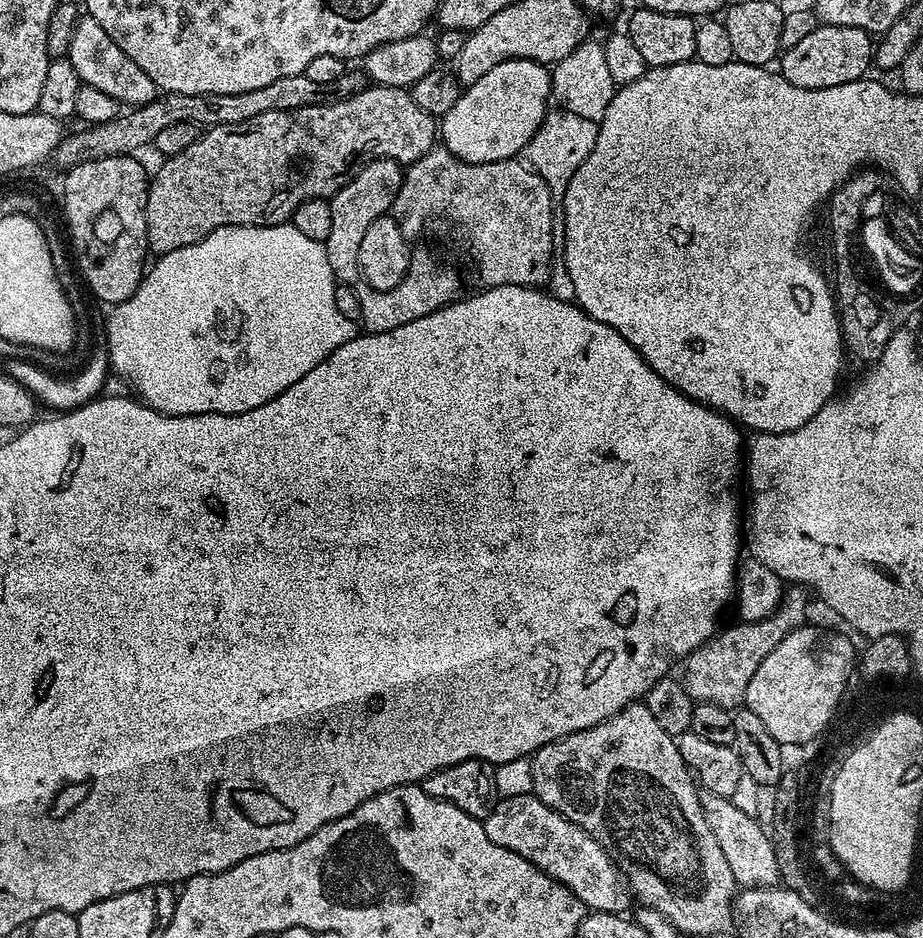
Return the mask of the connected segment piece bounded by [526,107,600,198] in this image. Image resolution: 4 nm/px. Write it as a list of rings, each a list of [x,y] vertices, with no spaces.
[[[562,107],[549,110],[544,115],[542,126],[538,126],[534,138],[530,138],[526,149],[526,160],[557,197],[564,197],[566,186],[570,186],[570,178],[574,178],[574,170],[578,170],[578,166],[586,162],[590,150],[594,150],[599,129],[597,121],[582,118],[579,114],[570,114],[570,110]]]

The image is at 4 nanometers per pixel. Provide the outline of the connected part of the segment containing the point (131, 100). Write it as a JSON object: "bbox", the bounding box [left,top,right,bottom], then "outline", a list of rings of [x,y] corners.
{"bbox":[66,15,158,105],"outline":[[[81,15],[76,27],[72,29],[66,58],[74,66],[81,82],[102,90],[102,94],[110,94],[110,98],[119,100],[121,105],[149,104],[158,95],[156,84],[150,82],[149,76],[116,45],[114,38],[110,38],[110,34],[106,34],[106,30],[102,30],[102,26],[98,26],[98,22],[94,22],[90,15]]]}

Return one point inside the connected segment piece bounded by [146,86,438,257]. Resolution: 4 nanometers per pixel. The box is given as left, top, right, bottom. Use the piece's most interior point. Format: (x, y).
(256, 173)

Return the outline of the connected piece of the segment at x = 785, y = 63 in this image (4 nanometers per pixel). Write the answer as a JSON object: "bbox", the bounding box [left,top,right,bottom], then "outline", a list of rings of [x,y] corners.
{"bbox":[778,24,874,88],"outline":[[[820,24],[802,42],[790,47],[778,60],[781,76],[799,88],[829,88],[865,79],[874,64],[874,40],[869,32],[854,26]]]}

